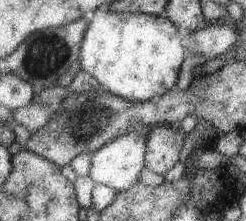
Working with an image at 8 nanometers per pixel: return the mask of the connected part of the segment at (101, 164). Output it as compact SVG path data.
M143 127L122 133L96 150L89 175L118 192L132 189L147 168L147 137Z

